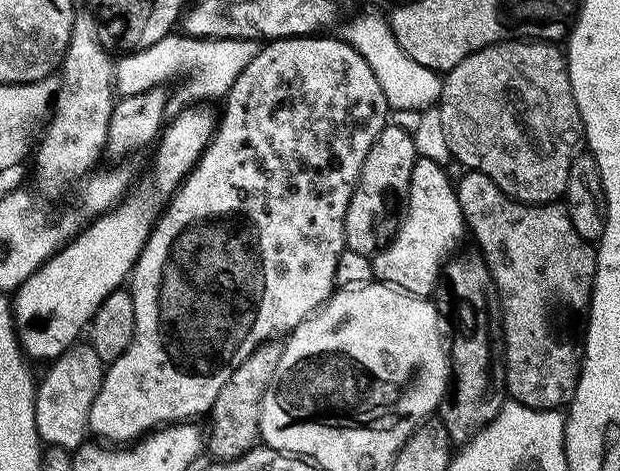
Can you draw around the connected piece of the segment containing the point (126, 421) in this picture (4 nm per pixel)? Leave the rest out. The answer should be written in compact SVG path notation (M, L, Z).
M303 36L300 38L275 38L267 41L265 45L259 49L258 55L254 57L244 68L244 72L240 72L240 76L230 86L230 91L224 96L226 107L223 108L222 114L220 110L220 121L217 123L214 136L206 146L206 151L200 156L200 160L191 168L190 173L186 175L182 185L174 191L169 199L170 207L155 221L154 229L150 231L148 240L144 244L144 248L140 252L140 256L136 260L134 269L128 279L128 289L132 296L132 308L134 309L134 335L132 336L132 344L128 344L128 348L115 361L109 363L105 367L102 375L102 383L96 392L96 400L92 400L92 408L90 409L90 424L88 427L91 435L99 434L102 439L110 444L130 444L135 440L141 439L147 432L153 431L155 428L161 428L167 424L173 424L179 420L198 420L201 414L209 415L213 408L214 401L220 395L220 390L224 384L228 383L228 378L232 376L232 372L240 367L244 361L248 360L248 356L252 355L258 346L269 343L271 340L277 339L277 334L281 336L289 335L290 331L295 330L304 319L310 317L311 314L319 311L325 306L326 301L330 299L330 295L335 293L336 279L338 277L338 261L343 250L346 249L346 237L344 236L344 216L348 204L352 200L352 192L354 186L358 183L360 172L364 168L364 160L368 156L368 152L372 148L372 144L376 140L376 136L380 136L380 132L388 125L388 107L386 105L386 97L380 88L380 80L376 80L376 72L372 72L372 68L368 68L368 60L364 60L364 56L360 56L360 52L356 52L356 48L352 48L348 43L343 42L341 37L322 38L326 36Z

